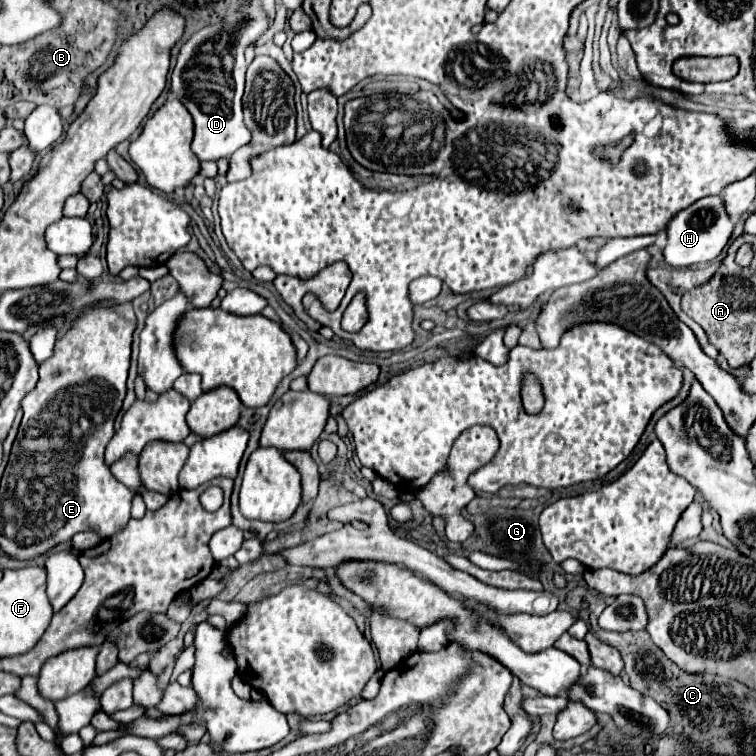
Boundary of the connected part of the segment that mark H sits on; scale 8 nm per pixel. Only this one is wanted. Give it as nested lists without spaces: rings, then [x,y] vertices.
[[[720,196],[702,198],[702,200],[694,202],[692,206],[684,208],[682,212],[678,212],[678,216],[674,216],[670,220],[670,224],[668,224],[668,244],[664,248],[664,260],[666,260],[668,266],[674,266],[674,268],[706,264],[722,252],[732,230],[734,230],[734,222],[726,214],[722,198]]]

